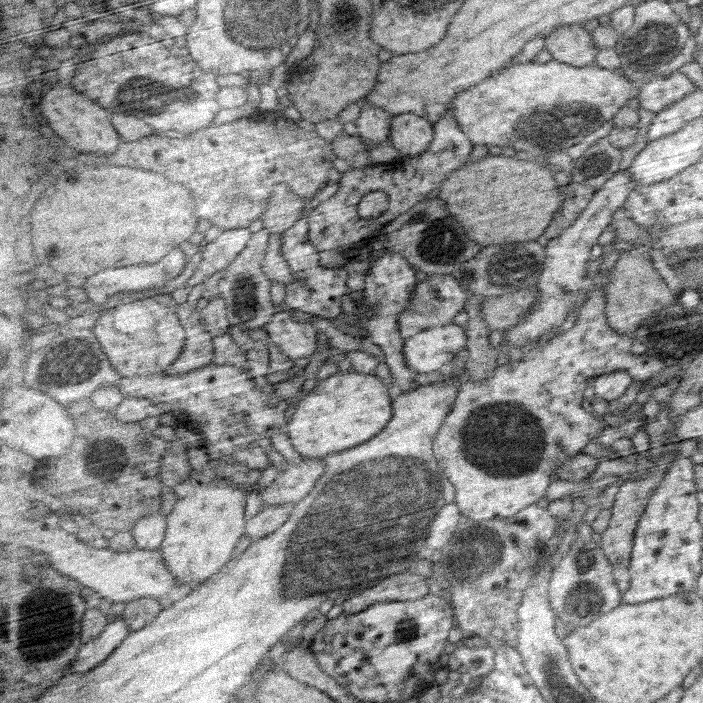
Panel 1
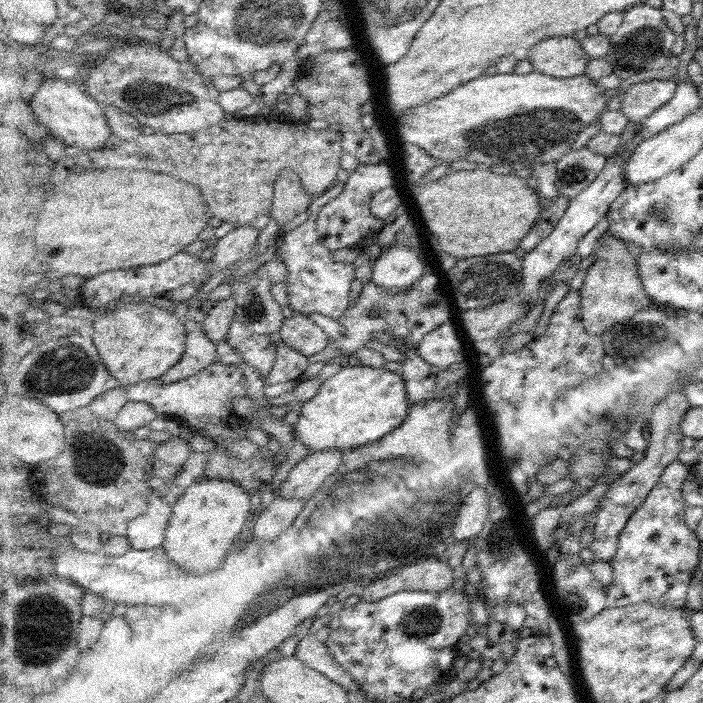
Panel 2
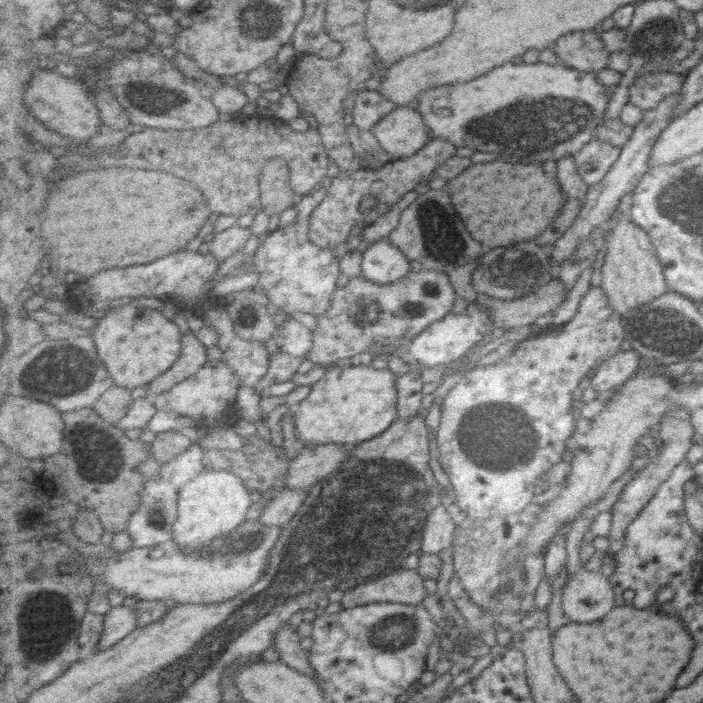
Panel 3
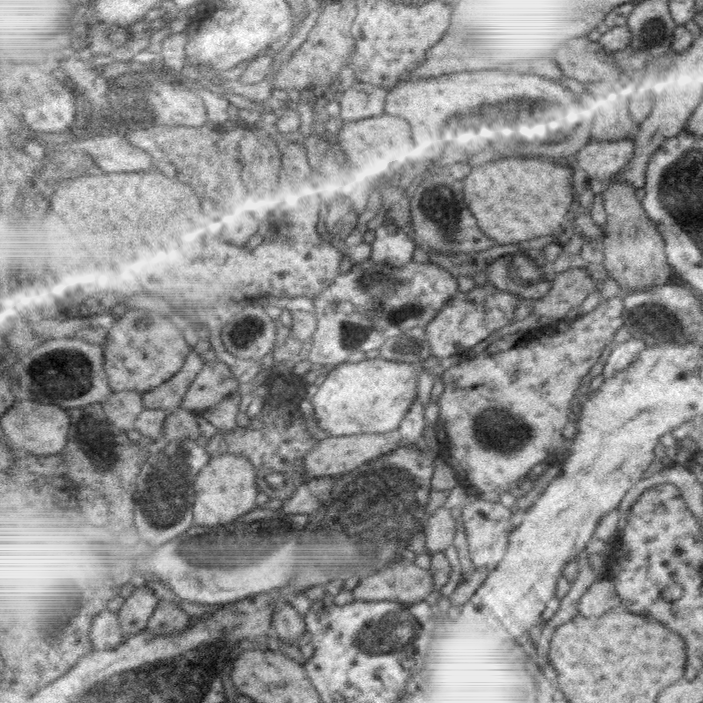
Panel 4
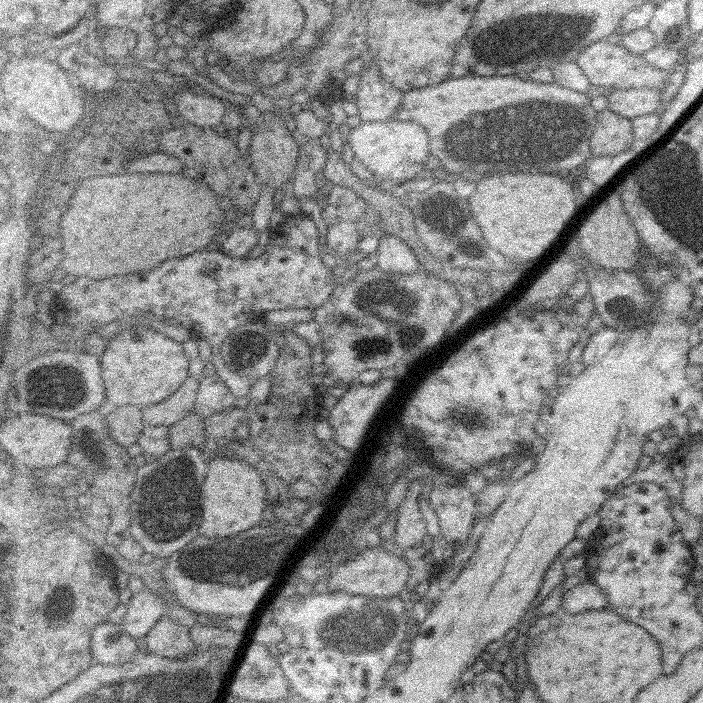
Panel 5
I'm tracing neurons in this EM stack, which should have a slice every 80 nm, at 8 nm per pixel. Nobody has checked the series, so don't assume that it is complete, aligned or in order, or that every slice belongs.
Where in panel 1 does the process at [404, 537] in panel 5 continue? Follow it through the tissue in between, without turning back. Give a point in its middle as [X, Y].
[446, 525]

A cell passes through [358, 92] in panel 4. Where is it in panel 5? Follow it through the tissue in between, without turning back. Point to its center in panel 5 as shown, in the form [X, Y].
[377, 100]

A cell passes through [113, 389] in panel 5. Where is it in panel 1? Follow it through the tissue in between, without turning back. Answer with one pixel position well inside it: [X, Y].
[143, 338]

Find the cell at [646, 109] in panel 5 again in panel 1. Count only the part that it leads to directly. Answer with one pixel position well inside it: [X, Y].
[543, 109]

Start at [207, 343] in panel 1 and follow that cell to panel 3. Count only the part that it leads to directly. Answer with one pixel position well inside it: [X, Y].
[195, 356]

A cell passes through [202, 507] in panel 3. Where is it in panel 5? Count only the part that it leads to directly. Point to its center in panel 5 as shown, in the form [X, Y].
[234, 495]

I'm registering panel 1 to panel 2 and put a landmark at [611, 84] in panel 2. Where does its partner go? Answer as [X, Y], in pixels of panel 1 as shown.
[625, 77]

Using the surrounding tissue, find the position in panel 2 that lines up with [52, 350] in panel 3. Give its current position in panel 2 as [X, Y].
[49, 353]

